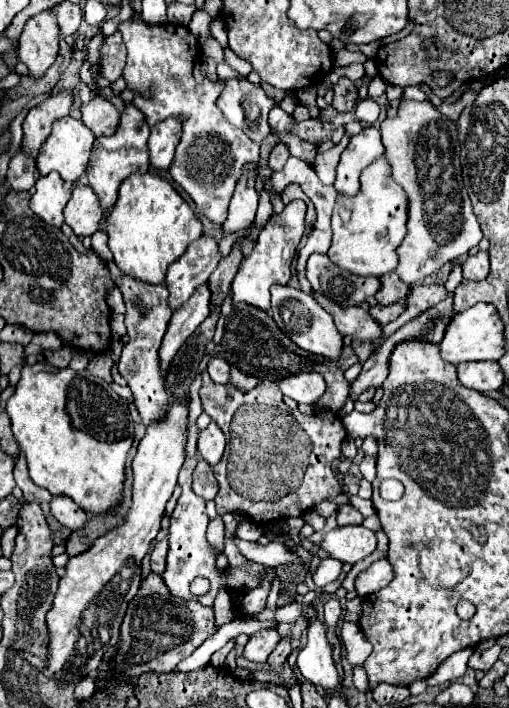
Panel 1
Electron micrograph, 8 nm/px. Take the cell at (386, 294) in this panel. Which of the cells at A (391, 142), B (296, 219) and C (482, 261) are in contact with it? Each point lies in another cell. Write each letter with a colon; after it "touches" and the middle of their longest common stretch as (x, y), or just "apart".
A: touches (401, 280)
B: apart
C: apart

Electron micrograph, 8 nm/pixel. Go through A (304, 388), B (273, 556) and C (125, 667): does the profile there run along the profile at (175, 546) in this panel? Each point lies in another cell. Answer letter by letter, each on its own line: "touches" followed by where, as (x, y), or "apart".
A: apart
B: touches (257, 563)
C: touches (182, 598)

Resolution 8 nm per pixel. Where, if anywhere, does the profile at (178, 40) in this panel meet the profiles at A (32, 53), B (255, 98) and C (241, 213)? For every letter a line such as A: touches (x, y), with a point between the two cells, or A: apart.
A: apart
B: touches (228, 120)
C: touches (234, 190)

